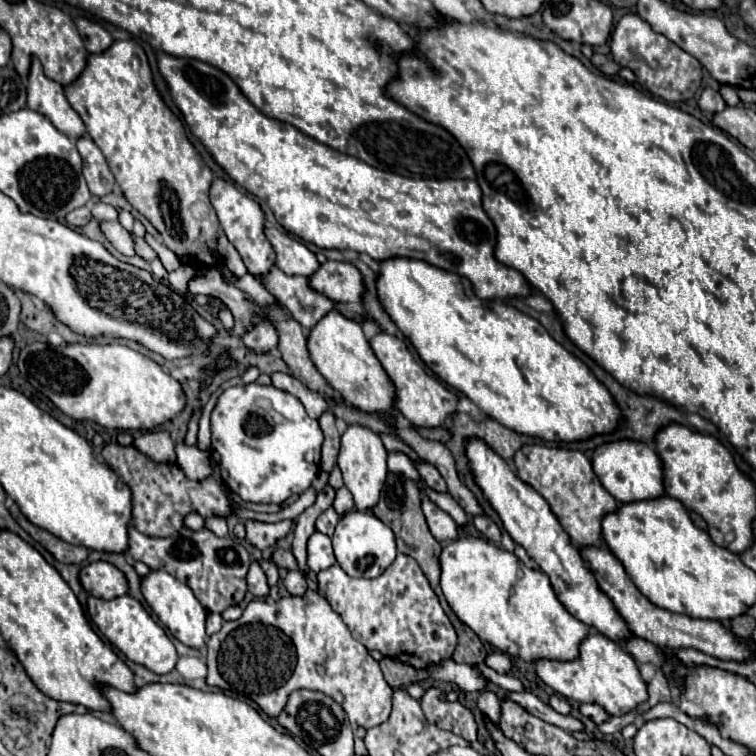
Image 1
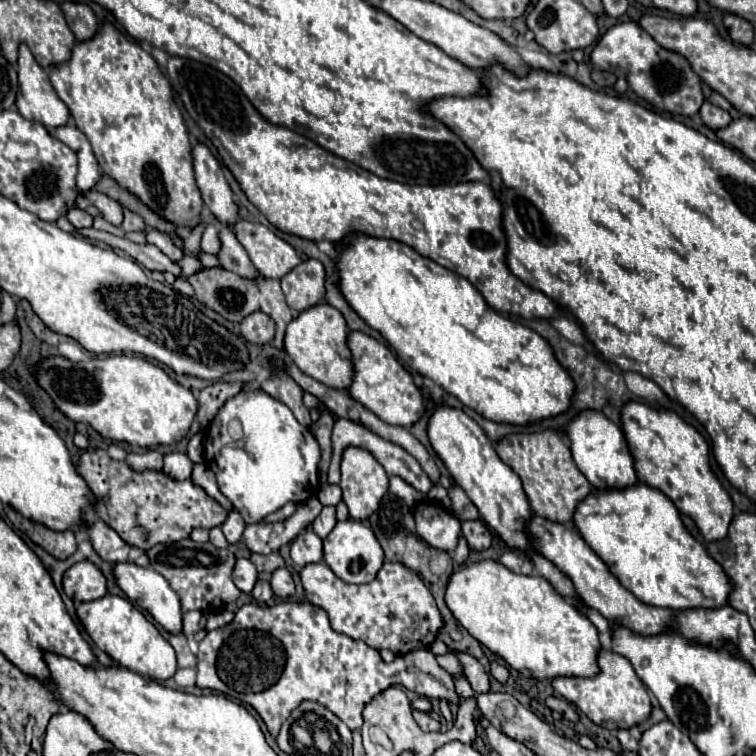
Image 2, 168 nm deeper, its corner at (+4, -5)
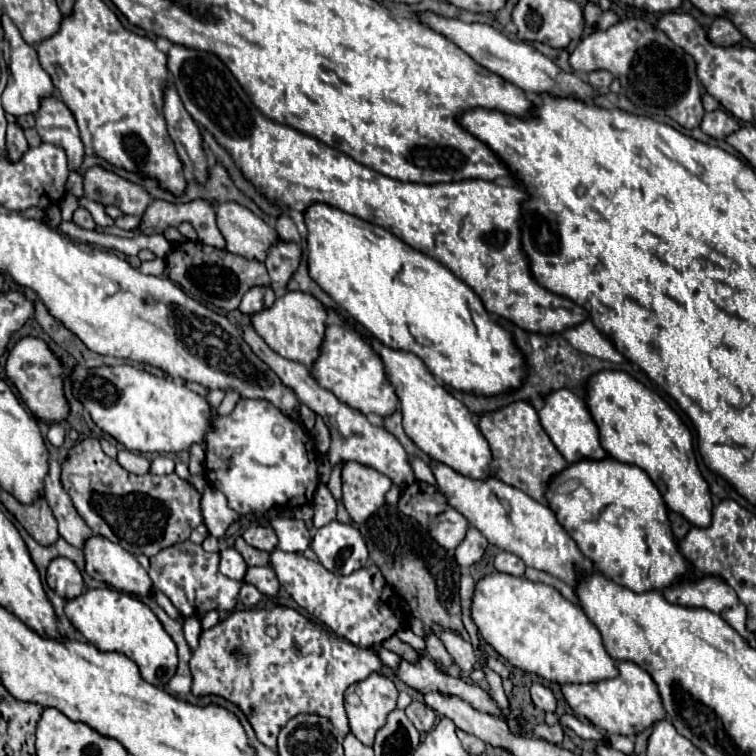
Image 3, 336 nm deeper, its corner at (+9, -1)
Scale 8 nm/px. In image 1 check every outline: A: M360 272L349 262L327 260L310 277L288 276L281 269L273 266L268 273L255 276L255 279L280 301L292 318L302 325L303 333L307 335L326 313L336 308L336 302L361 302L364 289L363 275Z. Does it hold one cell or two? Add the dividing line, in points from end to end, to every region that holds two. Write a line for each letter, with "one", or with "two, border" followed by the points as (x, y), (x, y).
A: two, border (307, 277), (307, 284), (313, 290), (335, 302)

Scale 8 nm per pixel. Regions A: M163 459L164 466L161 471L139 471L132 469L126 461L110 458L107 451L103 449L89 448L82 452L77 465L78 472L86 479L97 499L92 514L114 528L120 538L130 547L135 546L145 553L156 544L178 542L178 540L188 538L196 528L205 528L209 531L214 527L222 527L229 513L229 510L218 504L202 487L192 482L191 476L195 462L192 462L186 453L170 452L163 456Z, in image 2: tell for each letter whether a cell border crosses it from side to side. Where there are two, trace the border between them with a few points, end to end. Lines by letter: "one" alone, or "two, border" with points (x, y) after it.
A: two, border (160, 471), (178, 480), (190, 479)

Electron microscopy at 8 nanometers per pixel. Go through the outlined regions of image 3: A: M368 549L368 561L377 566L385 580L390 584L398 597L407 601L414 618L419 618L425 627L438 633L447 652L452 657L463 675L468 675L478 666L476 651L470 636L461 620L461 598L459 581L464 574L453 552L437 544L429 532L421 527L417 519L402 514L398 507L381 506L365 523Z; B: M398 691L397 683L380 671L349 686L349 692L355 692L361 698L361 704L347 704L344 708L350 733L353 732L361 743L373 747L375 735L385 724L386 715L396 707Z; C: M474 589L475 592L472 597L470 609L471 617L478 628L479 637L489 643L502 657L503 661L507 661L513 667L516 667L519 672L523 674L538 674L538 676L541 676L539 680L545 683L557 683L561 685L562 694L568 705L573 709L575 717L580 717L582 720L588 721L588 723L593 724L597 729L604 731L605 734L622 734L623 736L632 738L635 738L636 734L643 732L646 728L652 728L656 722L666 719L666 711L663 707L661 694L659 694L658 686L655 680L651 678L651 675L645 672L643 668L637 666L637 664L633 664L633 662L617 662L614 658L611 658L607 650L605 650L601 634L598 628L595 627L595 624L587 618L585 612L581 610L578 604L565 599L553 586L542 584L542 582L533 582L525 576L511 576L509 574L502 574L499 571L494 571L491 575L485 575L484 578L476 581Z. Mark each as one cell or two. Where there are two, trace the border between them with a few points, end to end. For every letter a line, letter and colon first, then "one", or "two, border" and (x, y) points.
A: two, border (438, 633), (443, 629), (451, 629), (469, 641)
B: one
C: two, border (617, 662), (618, 673), (614, 677), (589, 683), (564, 683), (561, 686)

